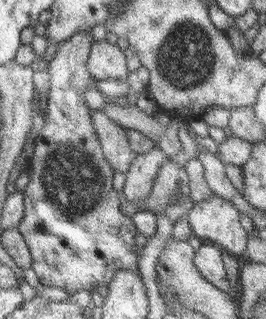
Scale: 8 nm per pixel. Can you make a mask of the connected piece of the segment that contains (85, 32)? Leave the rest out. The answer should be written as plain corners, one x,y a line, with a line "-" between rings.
80,29
78,33
59,44
56,57
49,63
50,90
44,111
44,126
34,141
34,153
27,163
28,181
24,191
24,215
18,224
19,232
27,242
32,257
31,271
37,273
40,283
52,285
73,294
78,289
94,290
114,279
116,271
128,269
140,273
140,230
130,216
120,210
122,197
112,187
114,171
104,157
102,142
92,129
92,111
82,99
88,87
90,75
86,61
91,55
93,43
91,29

